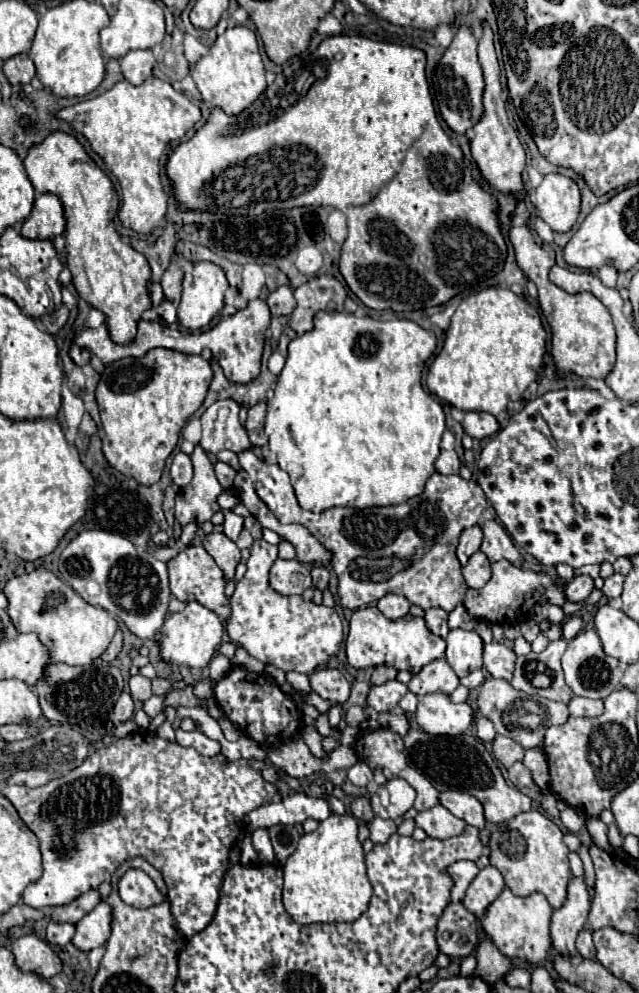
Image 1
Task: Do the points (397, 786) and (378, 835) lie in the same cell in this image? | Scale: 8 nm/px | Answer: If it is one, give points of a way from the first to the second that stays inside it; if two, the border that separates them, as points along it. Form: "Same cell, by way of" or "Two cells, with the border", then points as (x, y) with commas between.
Two cells, with the border (376, 815), (384, 819), (393, 819), (395, 821)

